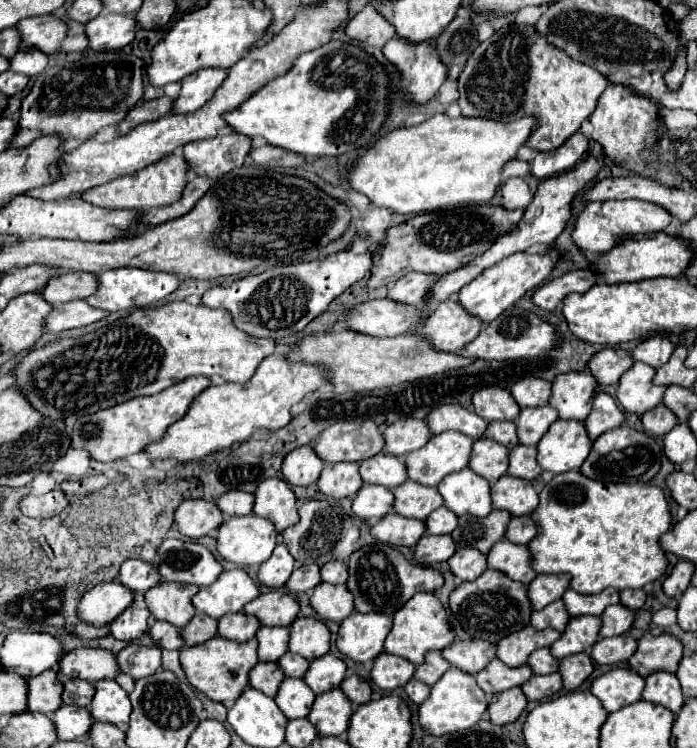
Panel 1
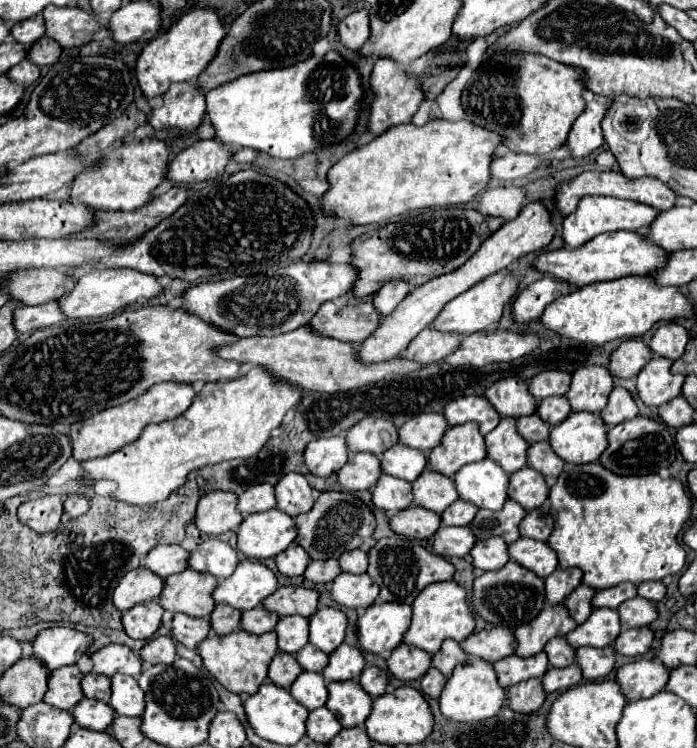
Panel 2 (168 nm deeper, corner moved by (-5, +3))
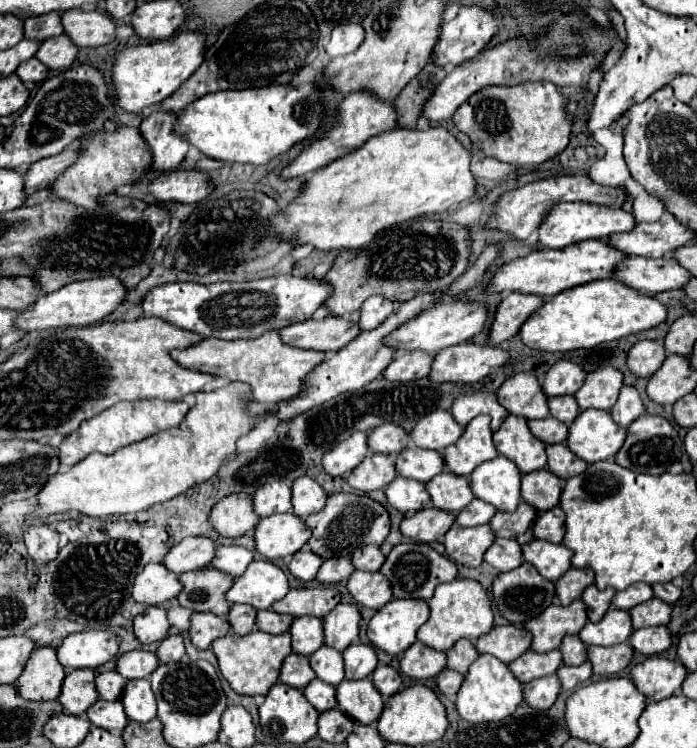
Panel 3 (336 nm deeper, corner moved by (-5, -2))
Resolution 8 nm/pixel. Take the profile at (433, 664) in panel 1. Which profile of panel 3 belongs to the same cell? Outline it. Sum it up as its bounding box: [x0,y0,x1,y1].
[447,640,477,674]

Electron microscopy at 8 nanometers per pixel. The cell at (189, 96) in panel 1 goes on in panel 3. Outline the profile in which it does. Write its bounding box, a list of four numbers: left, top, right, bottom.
[139,110,189,172]

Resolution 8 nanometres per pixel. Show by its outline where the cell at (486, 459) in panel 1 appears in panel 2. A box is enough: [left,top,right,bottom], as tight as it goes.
[485,417,529,475]

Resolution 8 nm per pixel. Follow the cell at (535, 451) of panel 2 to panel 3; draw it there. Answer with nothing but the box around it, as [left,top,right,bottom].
[547,442,587,480]

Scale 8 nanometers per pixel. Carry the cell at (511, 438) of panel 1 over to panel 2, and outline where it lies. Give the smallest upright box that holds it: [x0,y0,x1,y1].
[517,415,549,443]

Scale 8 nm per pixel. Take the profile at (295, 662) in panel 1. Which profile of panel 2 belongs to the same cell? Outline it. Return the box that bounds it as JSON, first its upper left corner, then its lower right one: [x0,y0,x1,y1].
[295,645,327,673]

